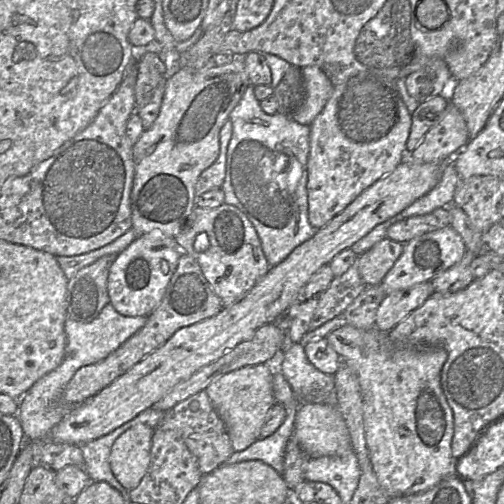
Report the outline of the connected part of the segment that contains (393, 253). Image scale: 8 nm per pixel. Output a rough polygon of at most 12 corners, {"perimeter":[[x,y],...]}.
{"perimeter":[[385,238],[358,256],[365,284],[380,284],[402,254]]}

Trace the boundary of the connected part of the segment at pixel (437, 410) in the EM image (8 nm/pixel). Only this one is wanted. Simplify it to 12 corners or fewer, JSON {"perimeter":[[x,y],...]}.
{"perimeter":[[345,324],[372,470],[390,497],[454,474],[447,351]]}

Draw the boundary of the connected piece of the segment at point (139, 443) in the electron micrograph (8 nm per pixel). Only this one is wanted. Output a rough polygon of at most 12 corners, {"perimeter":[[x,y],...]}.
{"perimeter":[[137,424],[113,443],[110,468],[128,491],[149,467],[152,427]]}

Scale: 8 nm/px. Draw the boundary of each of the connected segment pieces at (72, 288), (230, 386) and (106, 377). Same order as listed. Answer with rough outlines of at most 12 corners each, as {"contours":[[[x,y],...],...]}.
{"contours":[[[115,256],[79,270],[67,284],[67,317],[88,323],[109,303]],[[275,368],[225,373],[205,392],[235,452],[260,438]],[[181,252],[145,325],[79,368],[61,400],[79,405],[222,309],[196,260]]]}

